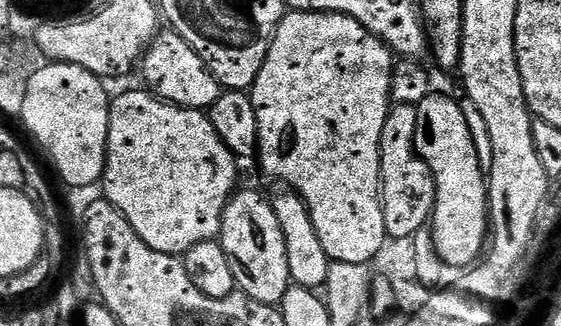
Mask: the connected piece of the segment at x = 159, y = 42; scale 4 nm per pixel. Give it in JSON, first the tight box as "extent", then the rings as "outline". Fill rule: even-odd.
{"extent":[142,31,222,111],"outline":[[[164,31],[157,36],[142,58],[143,69],[143,84],[161,101],[171,101],[174,105],[181,105],[183,109],[206,111],[222,92],[220,82],[204,65],[203,59],[175,31]]]}

